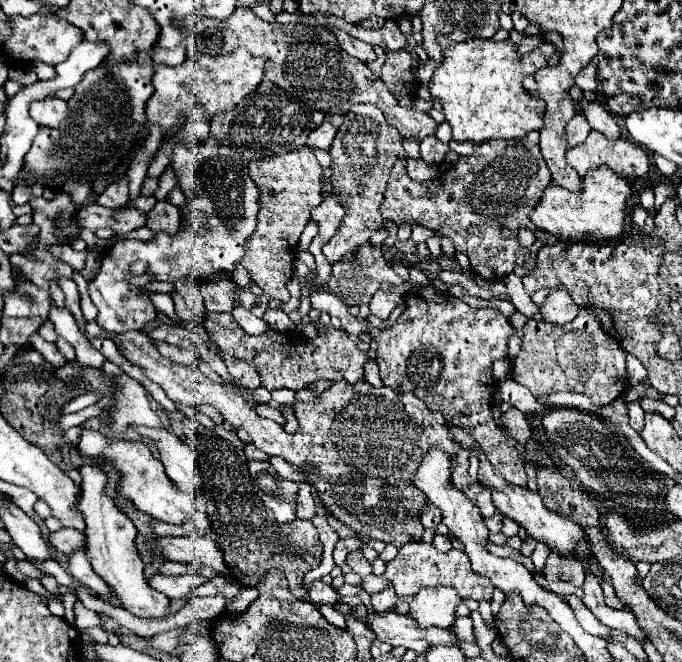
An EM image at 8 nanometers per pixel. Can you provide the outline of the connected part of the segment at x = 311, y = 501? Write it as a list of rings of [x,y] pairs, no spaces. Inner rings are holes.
[[[299,483],[297,491],[297,517],[313,519],[317,515],[317,503],[313,497],[313,489],[307,483]]]

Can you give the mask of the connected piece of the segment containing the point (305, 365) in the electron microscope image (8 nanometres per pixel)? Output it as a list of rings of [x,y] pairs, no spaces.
[[[209,313],[205,317],[205,331],[209,331],[209,339],[221,349],[231,353],[233,357],[251,363],[261,375],[261,385],[269,391],[285,387],[291,391],[299,391],[305,385],[319,379],[345,379],[355,383],[363,377],[363,365],[367,361],[367,353],[359,351],[357,345],[349,339],[343,329],[335,329],[333,325],[317,325],[319,335],[315,339],[303,339],[293,333],[279,333],[275,329],[267,329],[263,335],[247,335],[239,323],[231,317],[231,313]]]

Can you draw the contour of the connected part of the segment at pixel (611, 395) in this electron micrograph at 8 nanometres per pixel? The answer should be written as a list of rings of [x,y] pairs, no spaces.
[[[583,309],[573,321],[563,325],[535,319],[527,321],[523,325],[521,351],[517,359],[513,359],[511,377],[519,385],[525,385],[535,397],[557,391],[575,391],[587,395],[595,407],[609,405],[627,389],[625,355],[607,339],[607,335],[603,335],[603,331],[599,331],[595,315]]]

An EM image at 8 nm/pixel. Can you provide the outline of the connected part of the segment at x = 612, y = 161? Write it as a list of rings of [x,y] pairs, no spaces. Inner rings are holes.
[[[591,131],[583,145],[567,149],[567,163],[579,177],[601,165],[607,165],[623,179],[637,179],[649,171],[649,155],[643,147],[625,137],[607,139],[597,131]]]

